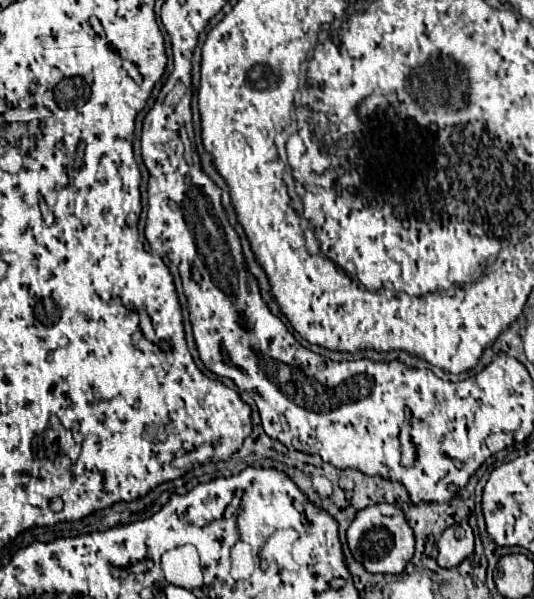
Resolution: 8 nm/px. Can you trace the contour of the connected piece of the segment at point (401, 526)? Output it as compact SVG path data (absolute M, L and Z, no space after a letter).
M374 504L360 510L346 532L346 540L354 558L362 562L372 574L400 574L414 556L414 532L404 512L392 504Z

